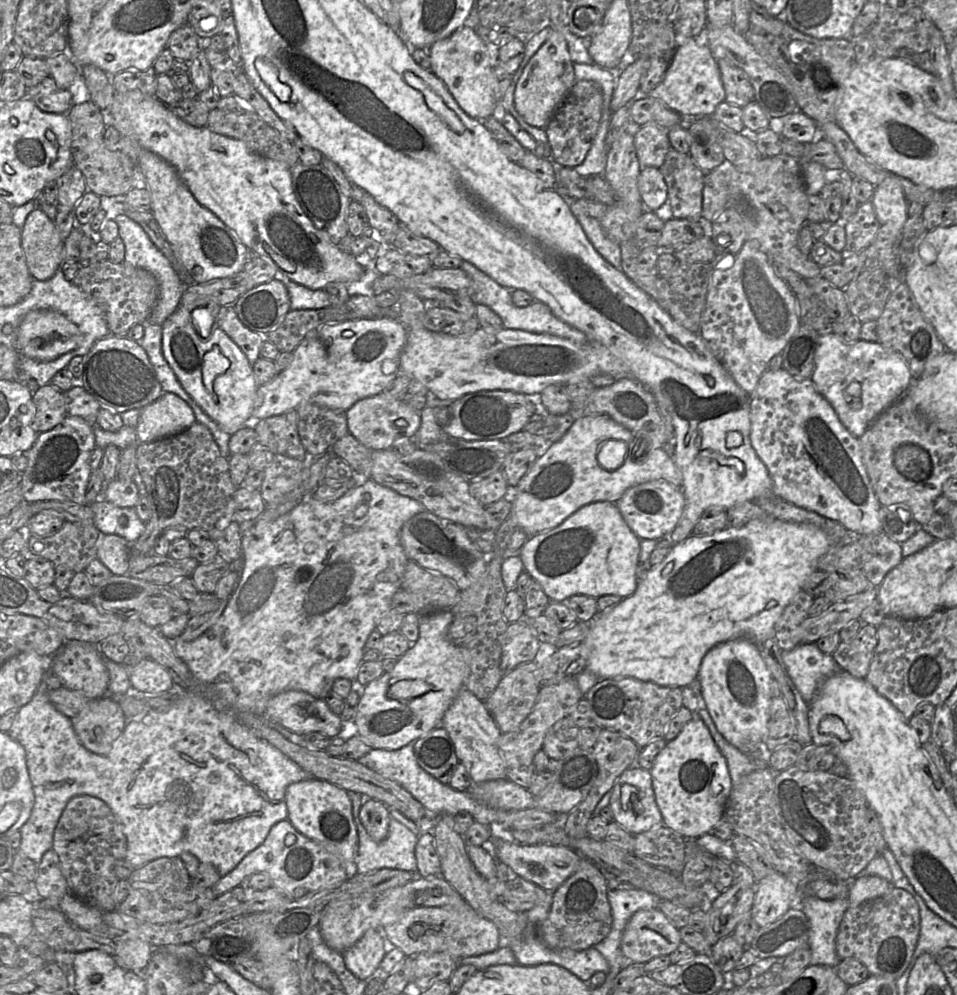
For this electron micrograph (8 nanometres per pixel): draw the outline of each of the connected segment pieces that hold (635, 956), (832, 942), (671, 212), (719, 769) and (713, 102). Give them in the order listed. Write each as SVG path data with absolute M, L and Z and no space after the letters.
M658 909L636 911L626 924L621 952L632 963L670 955L682 942L679 929Z
M804 891L799 905L810 923L810 965L835 968L841 961L836 952L836 936L843 916L850 907L848 898L826 901Z
M671 146L666 155L663 165L659 168L667 185L667 217L687 219L698 222L702 212L702 190L704 185L703 172L692 160L689 154L677 152Z
M699 709L692 712L693 719L683 726L674 739L666 743L649 770L655 800L661 812L663 824L679 833L683 838L695 838L696 840L709 833L715 824L722 819L732 789L727 761L698 713Z
M693 39L677 46L663 80L647 96L660 100L684 118L711 116L725 100L725 91L717 60L709 46L700 46Z

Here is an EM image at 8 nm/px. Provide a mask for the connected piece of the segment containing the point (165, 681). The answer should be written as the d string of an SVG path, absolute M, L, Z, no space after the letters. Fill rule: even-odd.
M150 658L141 659L129 672L131 692L165 693L174 688L169 672Z

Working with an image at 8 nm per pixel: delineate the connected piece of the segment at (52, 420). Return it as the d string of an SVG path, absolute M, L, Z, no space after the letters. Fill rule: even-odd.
M46 384L33 394L35 406L34 429L47 432L59 425L68 415L66 392Z

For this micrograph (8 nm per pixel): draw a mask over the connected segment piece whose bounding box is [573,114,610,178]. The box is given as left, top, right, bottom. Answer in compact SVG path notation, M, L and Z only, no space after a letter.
M602 114L598 131L585 160L573 168L581 177L603 175L607 164L606 136L610 123L606 123L606 114Z

